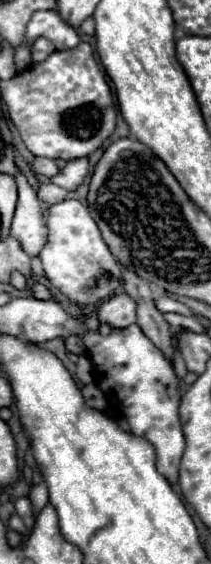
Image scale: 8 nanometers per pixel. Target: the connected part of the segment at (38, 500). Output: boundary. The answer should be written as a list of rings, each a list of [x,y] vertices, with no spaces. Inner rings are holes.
[[[41,479],[37,485],[33,485],[29,497],[31,497],[31,501],[33,501],[33,511],[35,511],[35,515],[37,515],[37,513],[47,505],[47,501],[49,501],[49,489],[47,489],[45,479]]]

